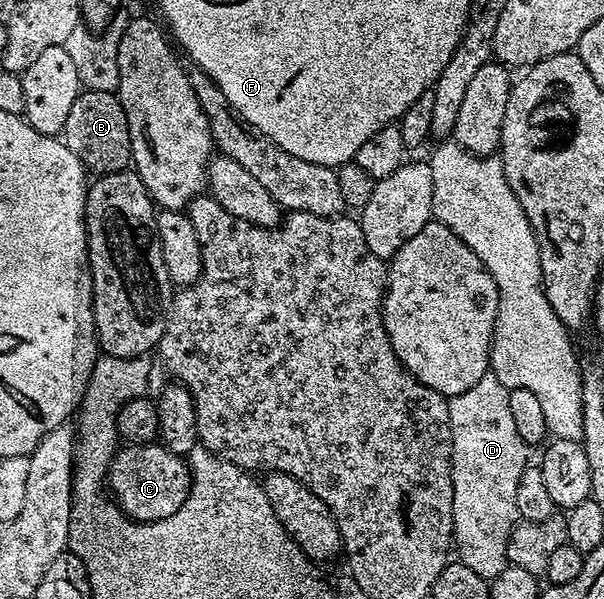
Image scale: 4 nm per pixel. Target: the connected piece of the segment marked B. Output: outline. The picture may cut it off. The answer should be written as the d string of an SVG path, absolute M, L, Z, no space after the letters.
M81 89L80 95L76 97L70 113L66 116L62 140L70 148L70 152L78 156L85 171L92 173L93 170L93 175L96 176L129 169L132 161L130 128L126 124L126 112L119 97L112 92Z

